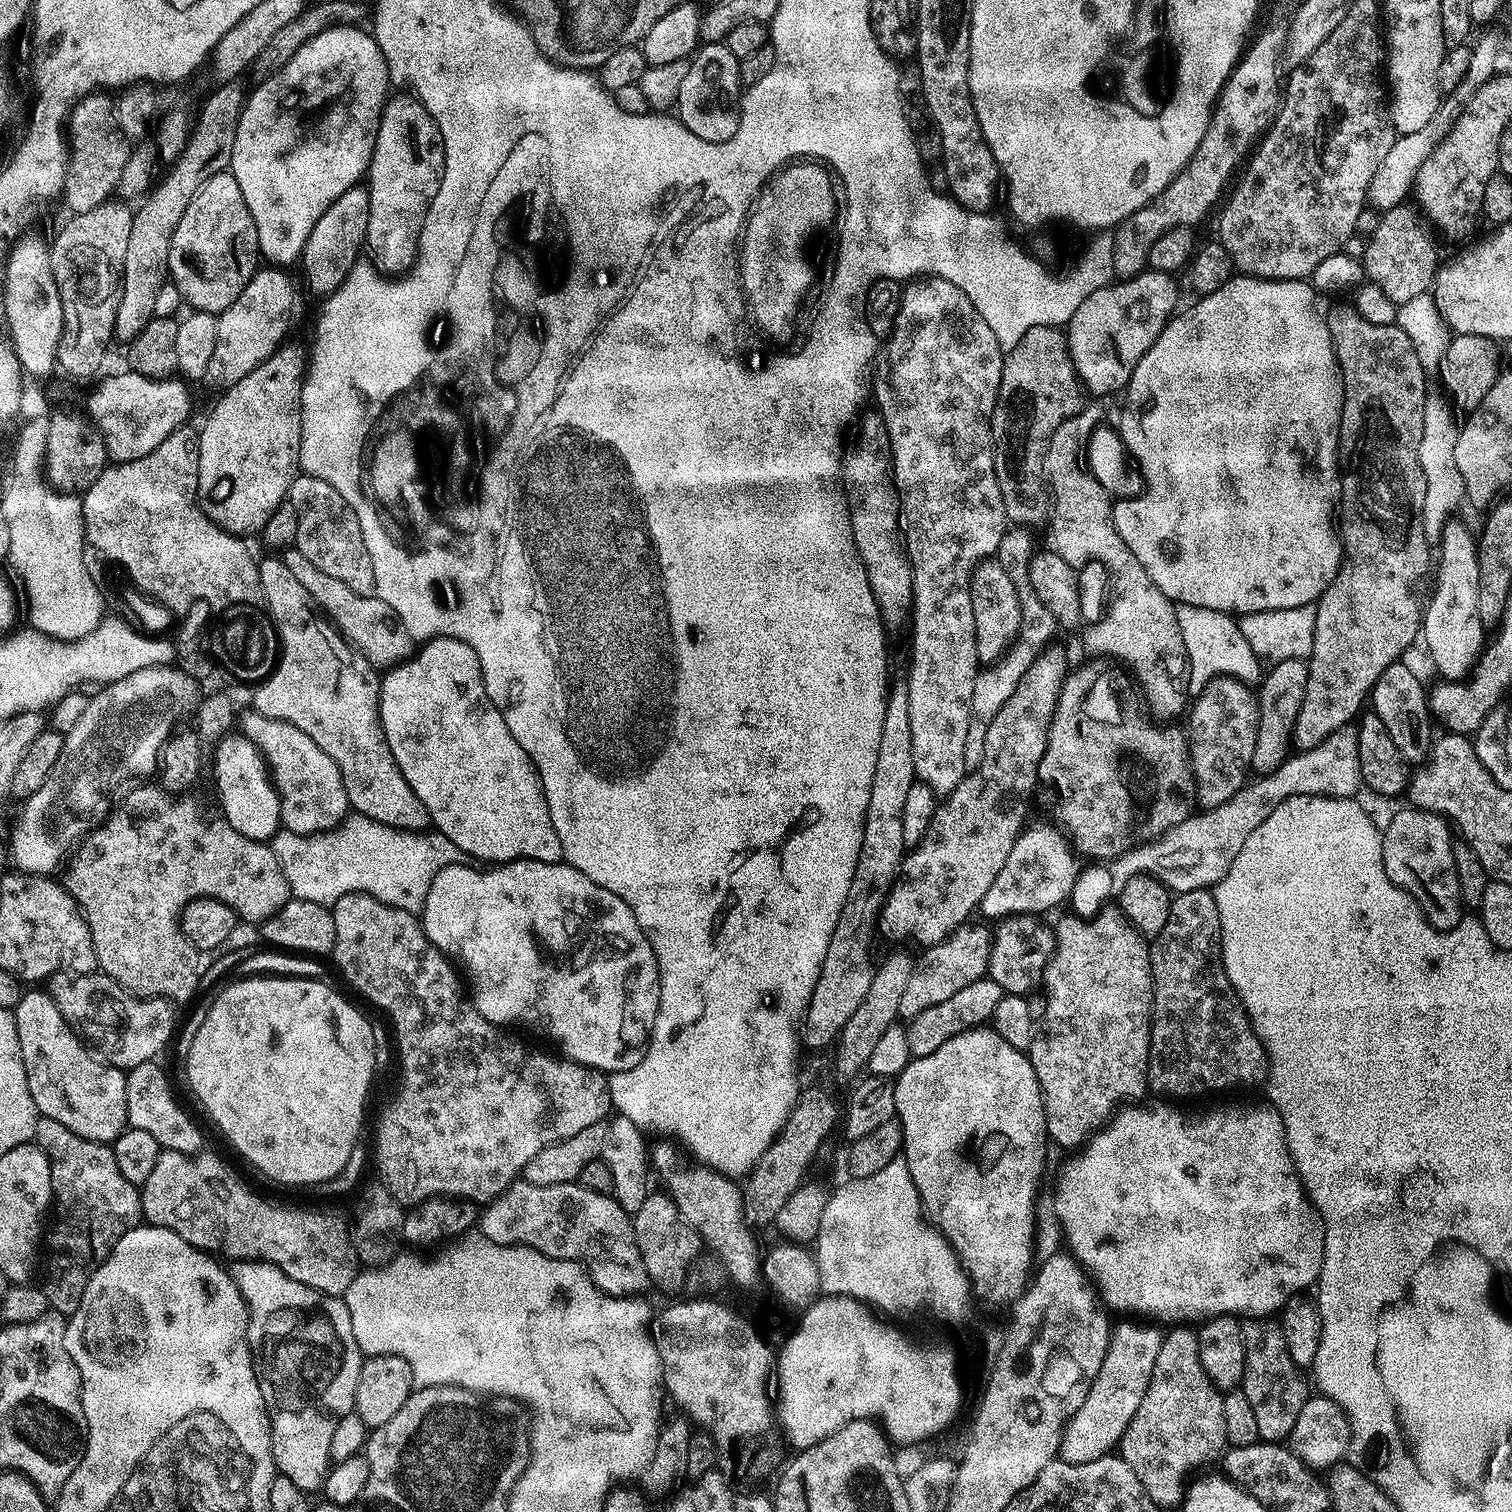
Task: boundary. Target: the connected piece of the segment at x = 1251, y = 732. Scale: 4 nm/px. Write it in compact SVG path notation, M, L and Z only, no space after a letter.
M1218 676L1199 689L1196 701L1191 701L1186 745L1188 762L1196 786L1195 803L1207 810L1222 806L1250 776L1254 742L1258 730L1260 705L1247 683L1231 676Z

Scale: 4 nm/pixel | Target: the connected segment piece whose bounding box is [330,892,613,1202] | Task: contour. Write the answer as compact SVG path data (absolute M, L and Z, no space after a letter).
M355 892L338 898L330 907L336 935L336 941L330 953L331 959L336 959L341 974L370 1003L385 1008L392 1015L392 1024L396 1027L396 1044L400 1047L400 1072L404 1077L400 1080L400 1089L397 1090L396 1097L389 1102L388 1109L381 1114L380 1125L376 1128L376 1160L380 1163L381 1174L384 1175L383 1183L393 1195L400 1202L407 1202L406 1200L421 1202L431 1196L487 1202L503 1194L521 1173L523 1179L534 1186L558 1186L579 1181L582 1170L586 1170L590 1162L601 1159L604 1154L608 1133L608 1125L604 1119L613 1111L608 1076L597 1068L589 1068L586 1064L578 1064L574 1060L561 1058L559 1055L556 1057L548 1052L531 1052L518 1037L508 1033L511 1031L482 1018L482 1014L478 1014L478 1010L466 995L465 985L464 988L460 985L460 980L452 969L453 961L432 945L430 938L424 933L423 923L413 913L384 904L372 896Z

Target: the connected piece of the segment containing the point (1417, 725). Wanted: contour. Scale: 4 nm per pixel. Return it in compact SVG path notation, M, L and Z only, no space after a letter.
M1404 662L1391 664L1380 675L1380 681L1372 687L1370 693L1370 708L1374 715L1382 718L1382 726L1386 726L1390 738L1394 738L1394 746L1398 746L1405 761L1420 766L1429 759L1434 743L1434 735L1432 736L1434 720L1430 715L1430 696L1426 688L1424 692L1419 678L1404 665Z

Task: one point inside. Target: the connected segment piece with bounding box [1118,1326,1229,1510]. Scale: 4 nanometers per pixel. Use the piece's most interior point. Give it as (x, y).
(1179, 1426)

